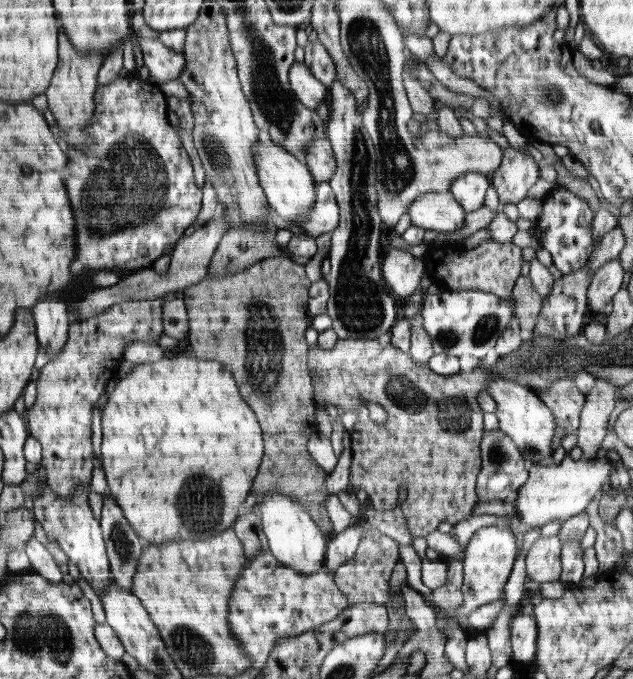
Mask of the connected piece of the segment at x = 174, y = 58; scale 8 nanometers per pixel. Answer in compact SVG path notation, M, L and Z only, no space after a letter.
M136 34L133 37L138 40L138 48L143 54L144 64L154 84L169 82L180 77L180 73L187 66L183 53L168 48L159 37L140 37Z

